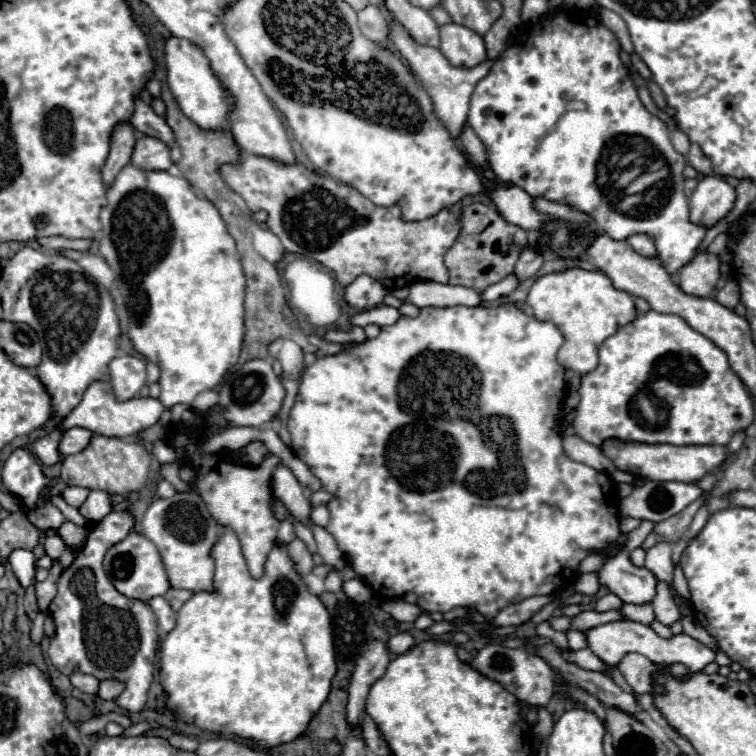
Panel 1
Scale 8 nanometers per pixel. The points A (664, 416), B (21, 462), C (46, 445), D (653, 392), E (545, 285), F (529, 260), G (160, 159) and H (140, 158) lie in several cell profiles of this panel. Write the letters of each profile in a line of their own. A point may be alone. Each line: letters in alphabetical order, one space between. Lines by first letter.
A D
B
C
E
F
G H

